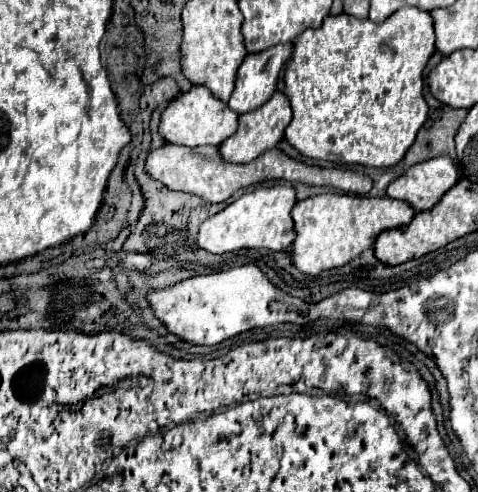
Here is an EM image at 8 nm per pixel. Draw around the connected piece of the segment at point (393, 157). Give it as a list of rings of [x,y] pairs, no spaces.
[[[404,7],[384,23],[356,19],[352,15],[328,15],[318,29],[306,29],[294,41],[294,53],[284,69],[284,93],[292,103],[292,123],[286,141],[302,155],[366,167],[394,167],[412,147],[418,129],[428,119],[428,105],[422,97],[422,71],[434,53],[434,21],[430,13]]]

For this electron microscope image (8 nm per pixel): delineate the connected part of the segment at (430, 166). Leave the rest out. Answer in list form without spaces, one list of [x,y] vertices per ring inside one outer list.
[[[444,155],[410,167],[402,177],[388,185],[388,195],[410,203],[416,211],[428,211],[456,185],[458,179],[452,157]]]

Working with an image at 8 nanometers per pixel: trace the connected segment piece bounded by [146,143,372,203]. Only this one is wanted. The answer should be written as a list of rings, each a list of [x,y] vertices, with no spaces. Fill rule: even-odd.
[[[168,143],[160,149],[150,151],[150,155],[146,159],[146,171],[154,179],[164,183],[168,189],[194,193],[194,195],[202,197],[204,201],[210,201],[210,203],[222,203],[222,201],[230,199],[238,189],[256,185],[256,183],[266,181],[266,179],[300,181],[300,183],[306,183],[306,185],[328,185],[328,187],[334,187],[334,189],[348,193],[348,195],[368,195],[368,191],[372,189],[372,179],[364,173],[356,173],[356,171],[340,169],[340,167],[306,165],[298,159],[288,157],[280,149],[270,149],[270,151],[262,153],[258,159],[254,159],[252,163],[234,165],[234,163],[226,163],[220,157],[218,147],[214,147],[214,145],[206,145],[206,147],[182,147],[180,145],[178,147],[178,145]]]

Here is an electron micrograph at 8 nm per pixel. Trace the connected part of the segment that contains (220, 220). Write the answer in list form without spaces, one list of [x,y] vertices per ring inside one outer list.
[[[288,185],[274,187],[258,187],[252,193],[244,193],[240,199],[230,203],[224,211],[206,219],[198,231],[198,247],[206,249],[214,255],[230,253],[236,249],[272,249],[272,251],[288,251],[294,243],[294,225],[290,211],[296,205],[296,191]]]

